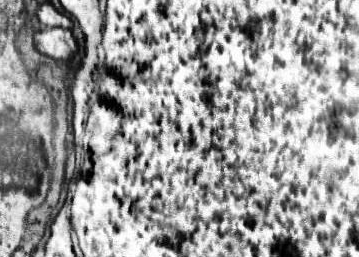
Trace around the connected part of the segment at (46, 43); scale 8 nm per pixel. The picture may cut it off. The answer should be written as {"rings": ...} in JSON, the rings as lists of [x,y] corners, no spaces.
{"rings":[[[45,28],[35,34],[35,46],[39,52],[53,60],[69,62],[77,54],[77,40],[71,30],[65,28]]]}

